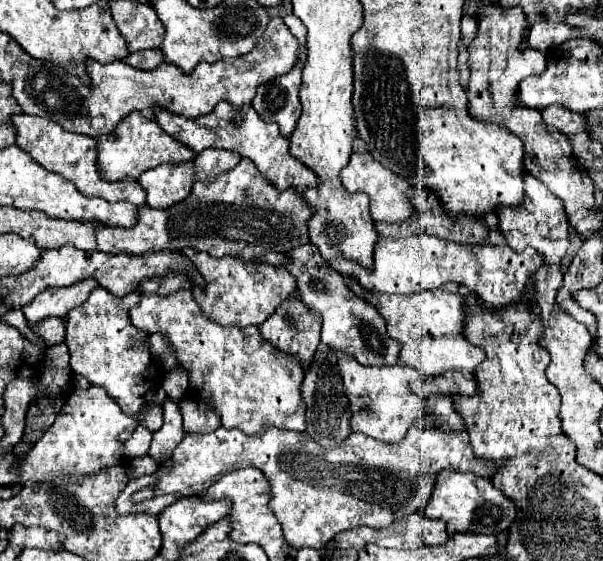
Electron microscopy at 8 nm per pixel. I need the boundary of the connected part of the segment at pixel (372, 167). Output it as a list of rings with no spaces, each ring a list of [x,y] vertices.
[[[354,152],[348,166],[340,172],[340,180],[348,192],[366,192],[370,196],[370,212],[374,222],[404,222],[414,210],[410,200],[410,182],[398,178],[398,174],[374,160],[370,152]]]

